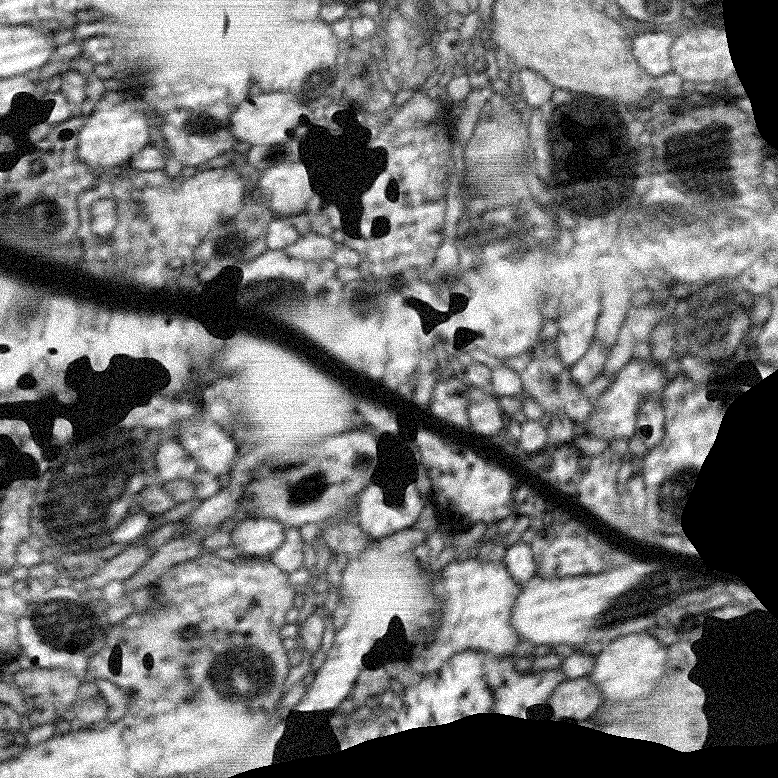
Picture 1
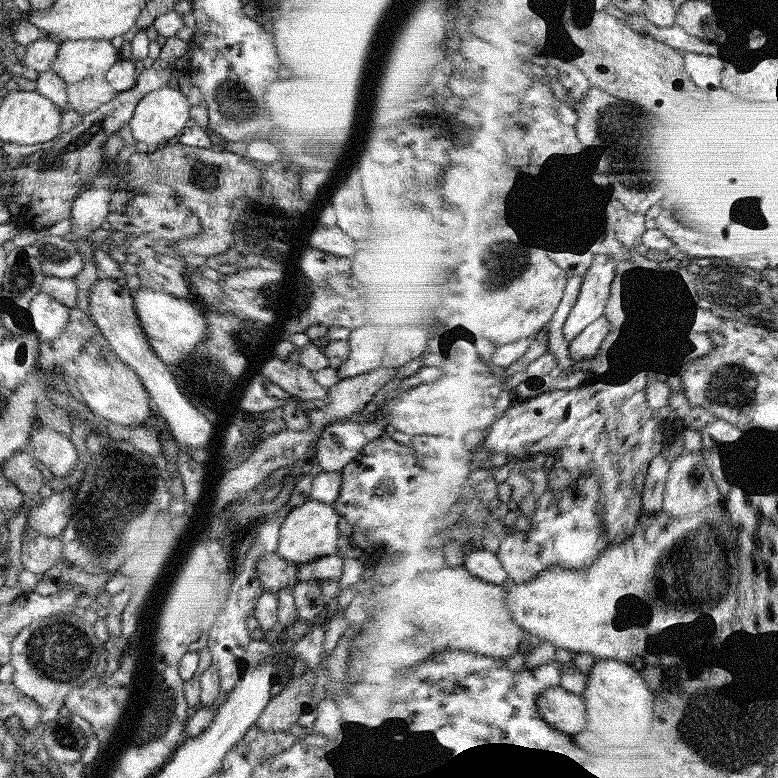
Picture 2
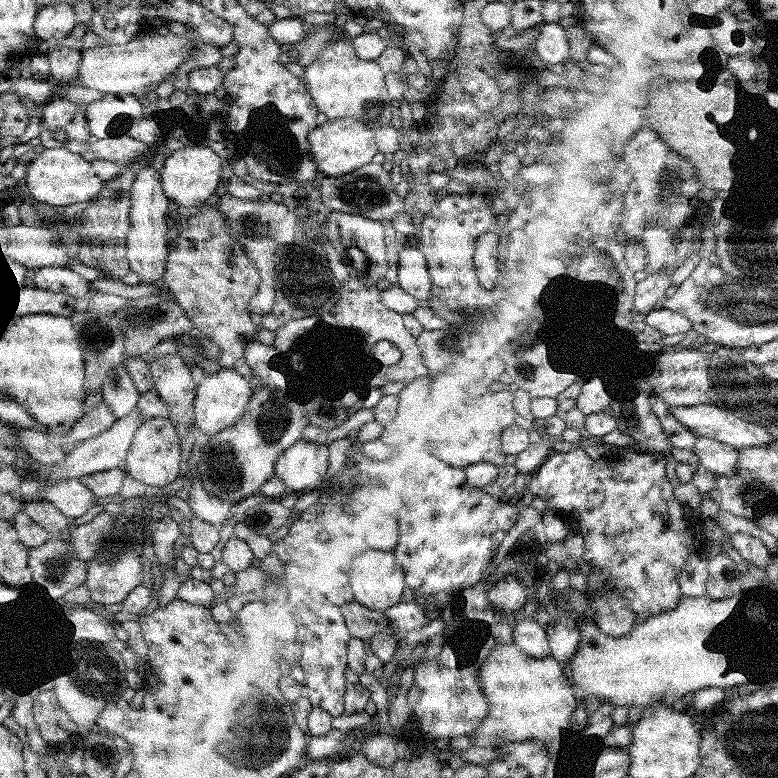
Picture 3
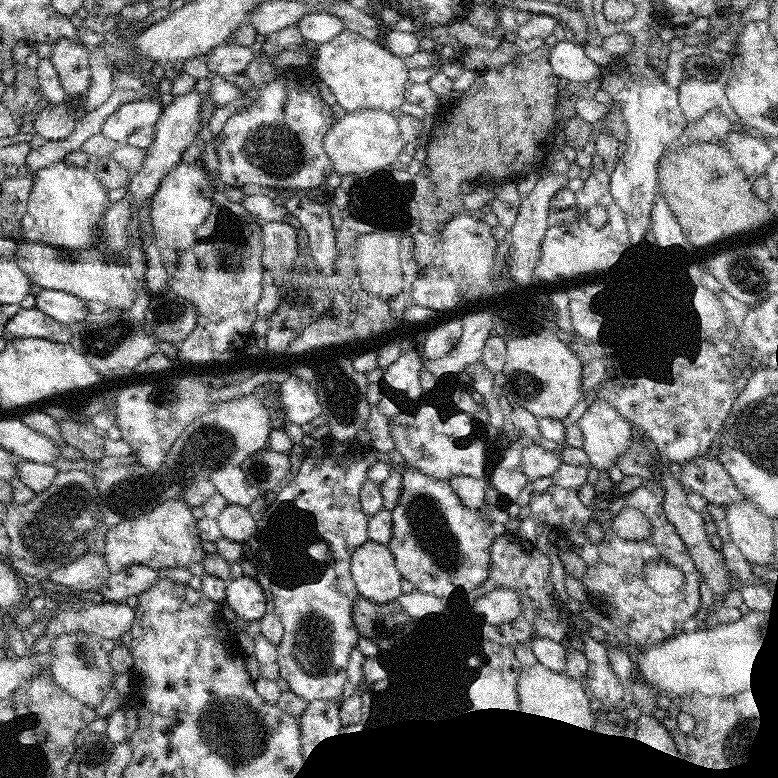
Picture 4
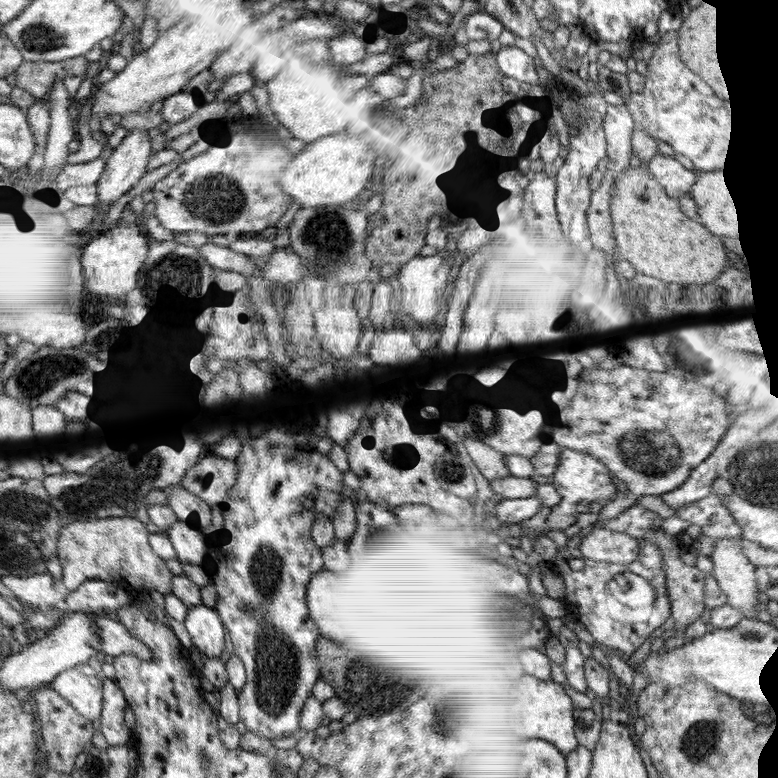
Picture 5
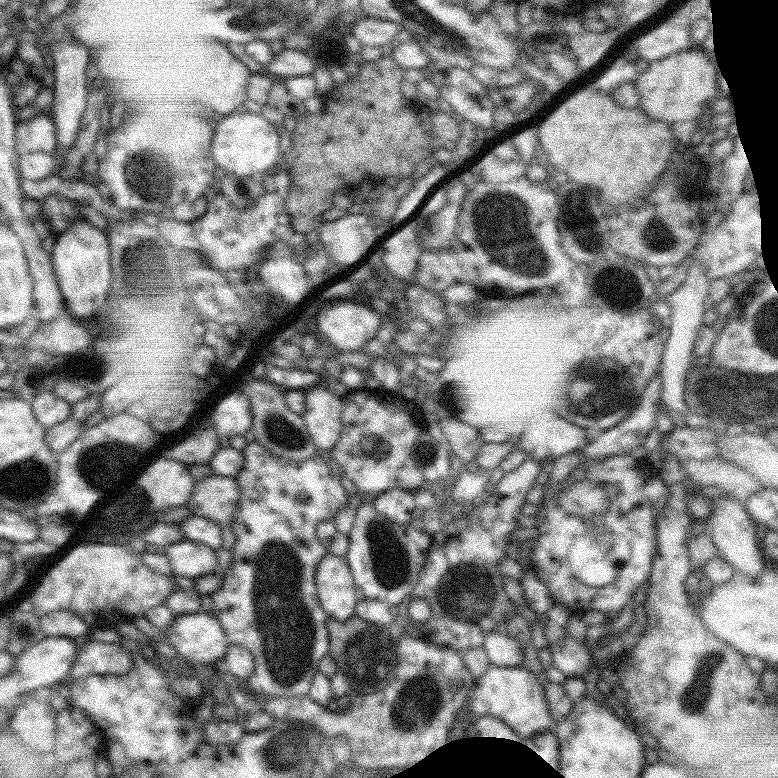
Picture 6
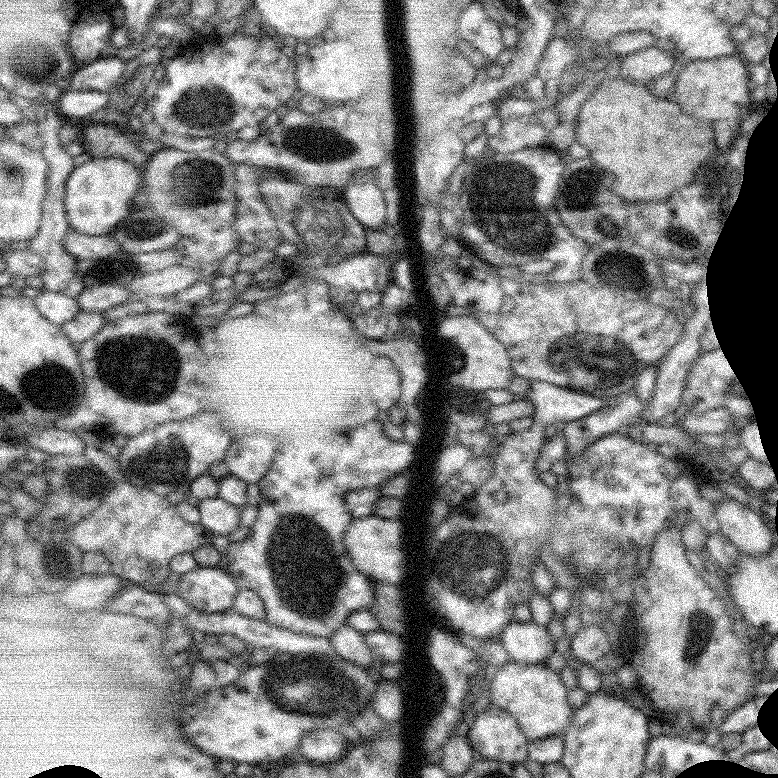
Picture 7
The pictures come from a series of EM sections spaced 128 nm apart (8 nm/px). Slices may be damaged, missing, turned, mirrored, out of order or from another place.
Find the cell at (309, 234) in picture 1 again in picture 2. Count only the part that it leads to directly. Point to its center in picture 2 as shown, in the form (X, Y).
(328, 239)

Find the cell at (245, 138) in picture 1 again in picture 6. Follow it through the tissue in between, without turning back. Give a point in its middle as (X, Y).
(245, 145)

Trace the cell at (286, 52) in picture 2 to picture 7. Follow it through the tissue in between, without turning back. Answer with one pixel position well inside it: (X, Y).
(297, 4)

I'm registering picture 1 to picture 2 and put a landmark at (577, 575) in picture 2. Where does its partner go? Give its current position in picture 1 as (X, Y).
(595, 579)

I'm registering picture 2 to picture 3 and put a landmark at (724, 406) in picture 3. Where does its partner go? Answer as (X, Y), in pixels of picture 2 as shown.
(722, 307)

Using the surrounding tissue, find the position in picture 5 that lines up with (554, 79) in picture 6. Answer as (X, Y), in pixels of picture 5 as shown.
(609, 126)

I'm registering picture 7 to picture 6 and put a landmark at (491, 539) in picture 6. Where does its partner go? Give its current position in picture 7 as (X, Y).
(503, 501)

